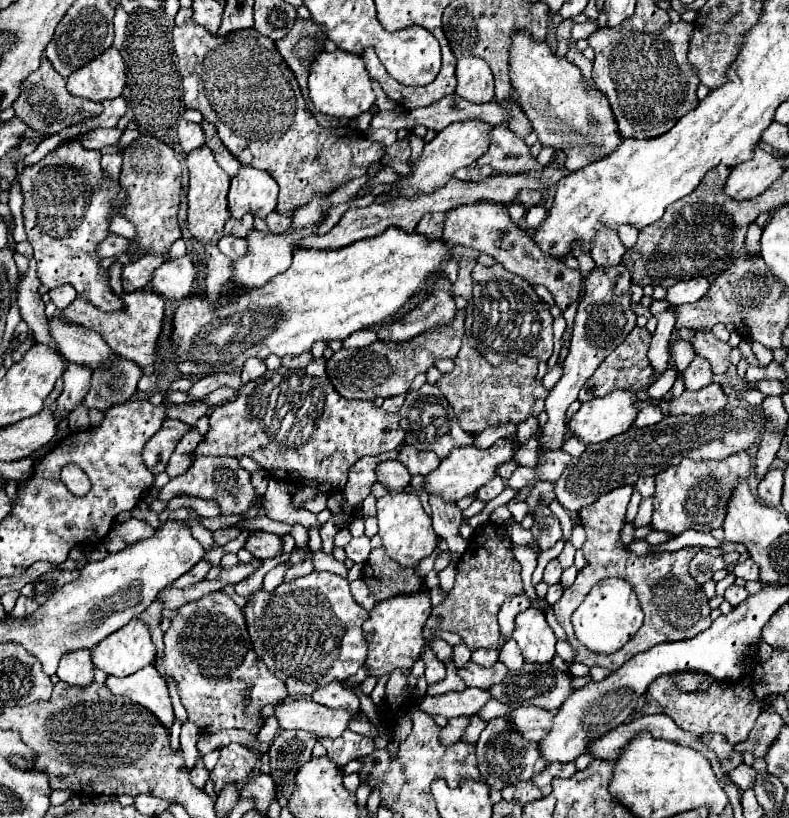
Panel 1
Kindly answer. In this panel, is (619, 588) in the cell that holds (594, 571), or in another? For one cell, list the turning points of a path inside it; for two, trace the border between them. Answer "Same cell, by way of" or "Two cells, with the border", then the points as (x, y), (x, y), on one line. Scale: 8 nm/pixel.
Two cells, with the border (645, 619), (645, 613), (641, 609), (637, 594), (633, 591), (631, 584), (626, 579), (621, 578), (600, 580), (589, 591), (581, 605), (577, 607)

